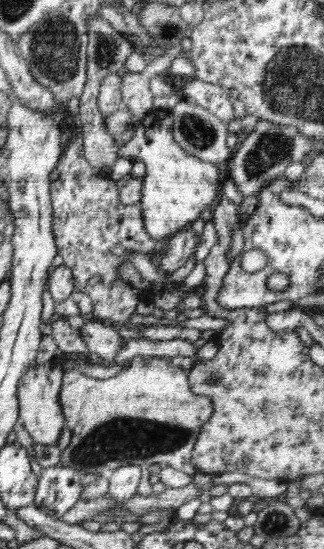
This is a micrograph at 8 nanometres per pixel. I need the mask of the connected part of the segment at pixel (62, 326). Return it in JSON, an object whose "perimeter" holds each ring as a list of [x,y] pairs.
{"perimeter":[[[52,318],[48,324],[42,326],[43,336],[51,336],[64,354],[90,354],[86,343],[79,332],[70,326],[66,318]]]}

